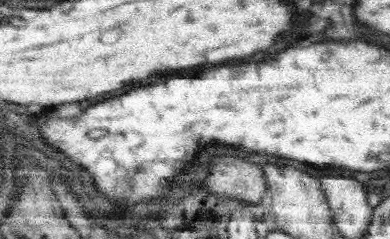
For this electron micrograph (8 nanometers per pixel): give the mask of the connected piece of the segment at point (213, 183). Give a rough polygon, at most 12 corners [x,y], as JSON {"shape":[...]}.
{"shape":[[212,157],[204,183],[209,192],[239,204],[268,195],[259,165]]}

